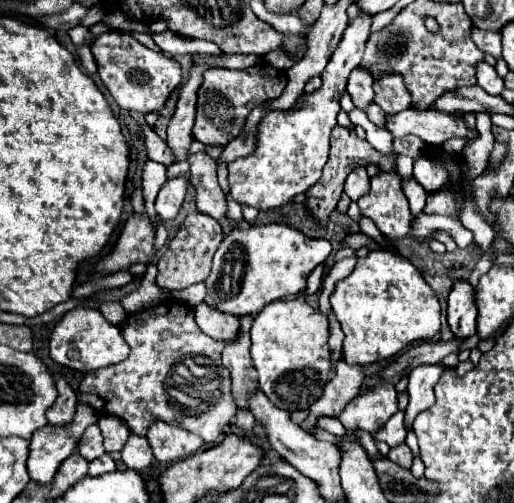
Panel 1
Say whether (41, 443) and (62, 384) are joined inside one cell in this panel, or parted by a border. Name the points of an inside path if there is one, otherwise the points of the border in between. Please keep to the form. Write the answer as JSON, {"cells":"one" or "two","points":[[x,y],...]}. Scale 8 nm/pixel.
{"cells":"two","points":[[47,423],[54,426],[61,426],[67,424],[68,422],[71,422],[72,418],[74,417],[74,414],[76,413],[76,408],[79,402]]}

